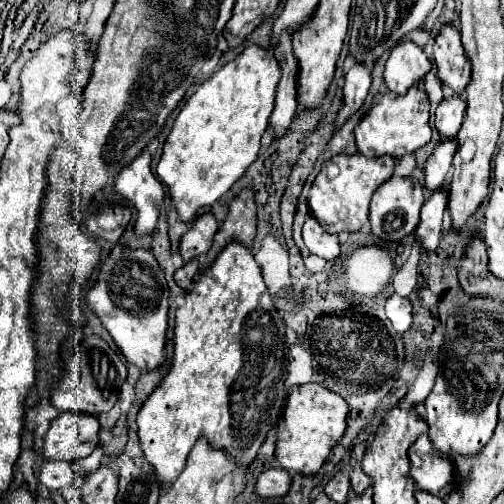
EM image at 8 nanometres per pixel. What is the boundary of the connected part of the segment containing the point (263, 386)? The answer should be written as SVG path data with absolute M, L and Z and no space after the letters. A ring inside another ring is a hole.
M232 241L218 253L216 261L198 275L194 291L190 291L184 297L184 305L178 307L172 369L164 377L160 387L156 387L148 397L136 419L144 455L152 463L158 481L162 485L176 481L180 469L184 469L184 461L192 451L192 445L202 435L212 445L226 449L230 455L238 457L238 463L252 463L268 431L280 419L286 377L286 325L272 303L268 285L264 283L262 269L256 265L252 249Z

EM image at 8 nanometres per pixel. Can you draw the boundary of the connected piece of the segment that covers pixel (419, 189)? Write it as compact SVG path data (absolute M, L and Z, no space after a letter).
M392 175L380 189L376 189L372 203L370 203L370 223L372 223L372 233L380 239L388 241L398 241L404 235L410 235L420 217L420 209L424 205L424 187L414 179L414 177L398 177Z

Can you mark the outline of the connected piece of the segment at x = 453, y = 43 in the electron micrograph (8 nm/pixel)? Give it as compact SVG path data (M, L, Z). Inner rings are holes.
M442 27L434 43L434 61L438 79L450 87L452 93L464 93L470 81L470 63L460 43L456 27Z

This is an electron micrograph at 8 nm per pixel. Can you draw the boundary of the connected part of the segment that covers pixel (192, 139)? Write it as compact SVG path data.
M250 45L206 79L184 103L156 169L162 183L168 185L182 221L190 221L200 207L220 199L256 161L260 139L274 109L278 81L280 63L274 53L260 45Z

